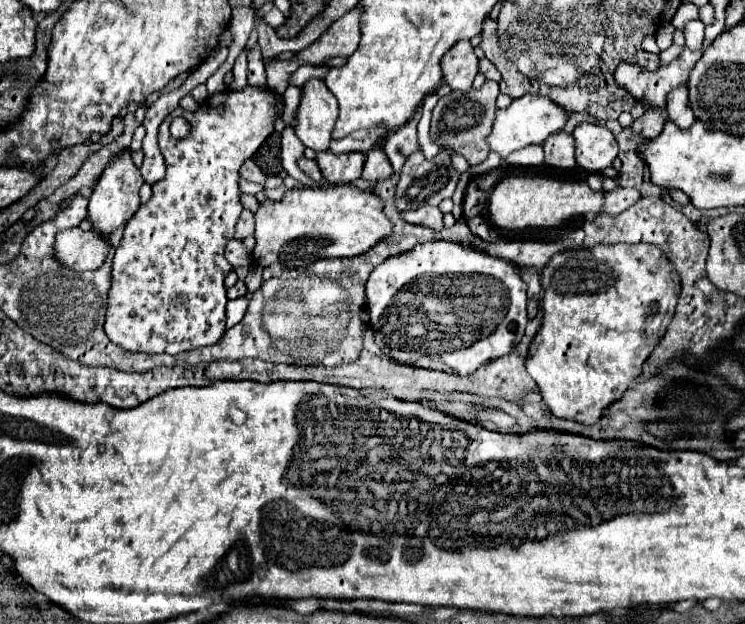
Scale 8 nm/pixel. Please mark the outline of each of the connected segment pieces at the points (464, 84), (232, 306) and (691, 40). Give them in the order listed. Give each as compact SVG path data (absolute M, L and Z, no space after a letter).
M460 40L446 52L442 60L444 60L442 70L446 84L452 90L468 92L472 88L474 76L478 74L478 56L474 54L470 40Z
M246 296L236 298L236 300L228 300L228 304L226 304L226 328L236 326L244 318L246 308L248 308L248 298Z
M690 20L684 26L684 36L686 36L686 46L692 50L698 50L704 40L704 24L700 20Z

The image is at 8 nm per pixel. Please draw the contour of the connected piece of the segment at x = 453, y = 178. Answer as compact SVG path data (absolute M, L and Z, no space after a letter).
M416 150L408 156L404 168L402 168L402 176L396 188L396 206L400 212L404 210L416 210L420 206L438 206L444 198L452 198L456 184L460 180L460 172L452 166L452 152L448 150L440 150L432 160L424 158L422 150Z

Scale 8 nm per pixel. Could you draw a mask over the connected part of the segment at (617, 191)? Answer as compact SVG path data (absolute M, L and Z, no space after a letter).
M614 188L612 192L606 192L606 202L604 202L604 212L608 214L620 214L626 208L630 208L636 200L640 198L640 190L638 188Z

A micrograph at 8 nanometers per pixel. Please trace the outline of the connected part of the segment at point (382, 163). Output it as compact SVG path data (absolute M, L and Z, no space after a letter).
M376 146L368 152L366 156L366 162L364 162L364 172L362 172L362 178L368 180L368 182L382 182L386 178L392 176L392 166L390 166L390 160L384 152L384 148Z

